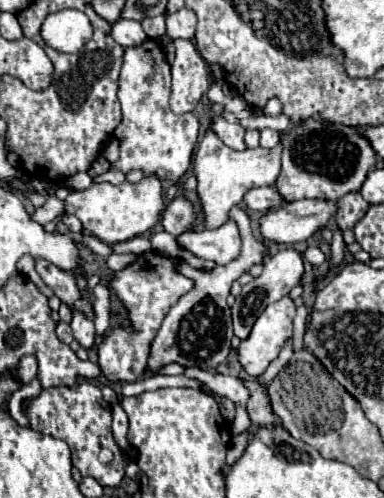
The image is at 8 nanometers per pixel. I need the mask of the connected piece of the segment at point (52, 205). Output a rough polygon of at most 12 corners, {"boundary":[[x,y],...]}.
{"boundary":[[50,196],[32,214],[36,222],[48,224],[62,210],[64,202]]}

